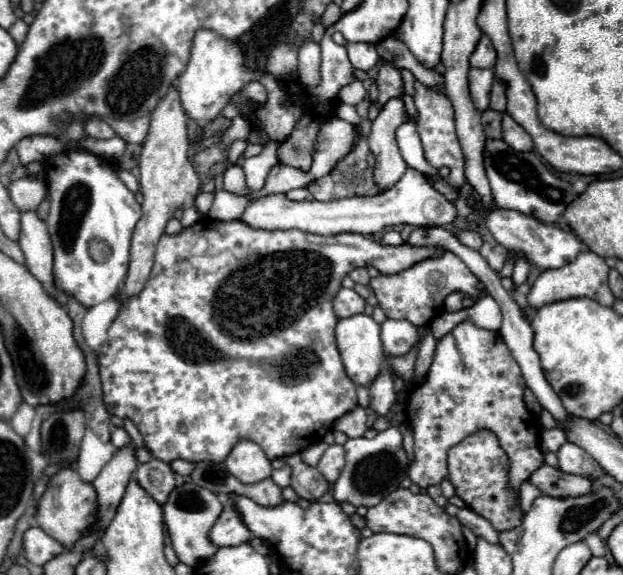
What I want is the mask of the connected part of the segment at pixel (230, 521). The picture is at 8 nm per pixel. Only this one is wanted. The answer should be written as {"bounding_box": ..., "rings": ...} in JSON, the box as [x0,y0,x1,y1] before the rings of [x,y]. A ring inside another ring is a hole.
{"bounding_box":[208,501,252,547],"rings":[[[226,501],[222,515],[214,523],[214,527],[212,527],[212,531],[210,531],[208,537],[210,537],[210,541],[216,547],[224,547],[224,545],[240,545],[244,541],[250,541],[252,533],[242,523],[242,519],[236,513],[232,501]]]}

